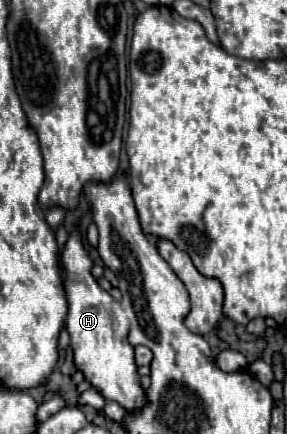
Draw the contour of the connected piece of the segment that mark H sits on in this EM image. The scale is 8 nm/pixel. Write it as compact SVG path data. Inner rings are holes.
M72 234L68 238L62 252L62 262L66 268L68 296L66 328L70 334L76 368L106 402L118 402L128 414L140 414L140 410L148 406L148 398L146 390L140 384L134 348L128 344L128 318L120 302L116 302L106 290L96 284L94 276L90 274L90 256L84 250L78 234Z

